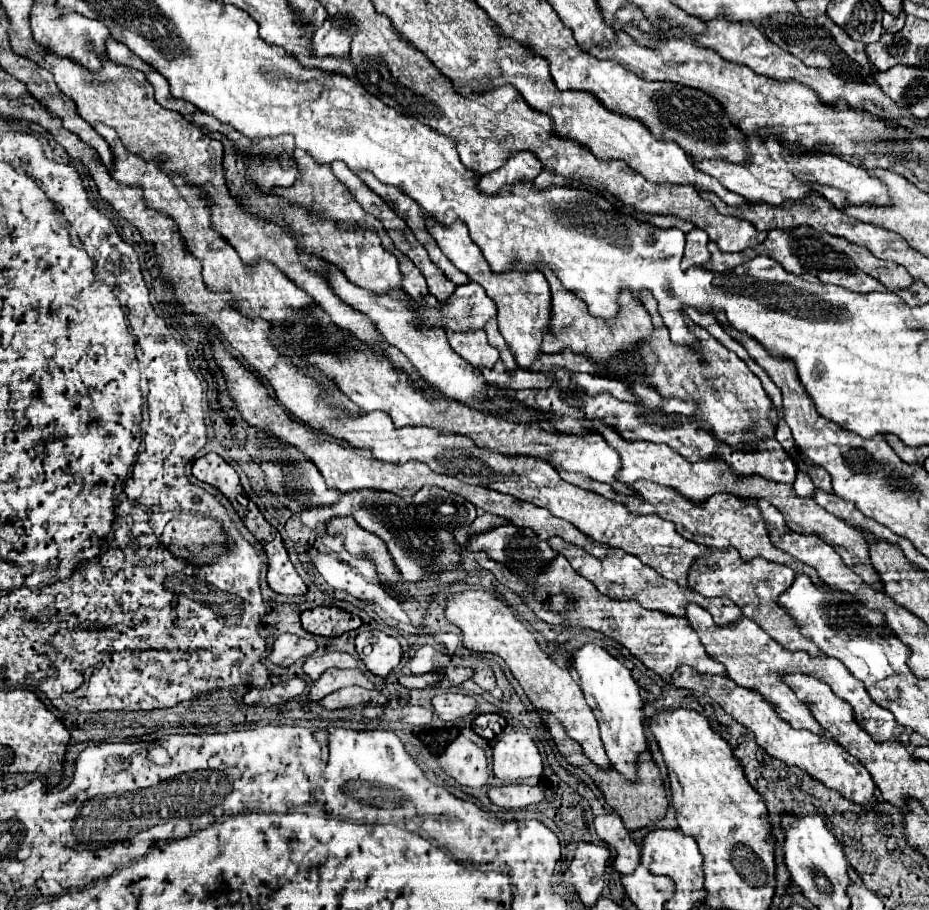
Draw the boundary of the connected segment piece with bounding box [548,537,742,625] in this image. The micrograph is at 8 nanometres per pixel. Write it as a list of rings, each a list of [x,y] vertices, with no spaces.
[[[552,537],[548,541],[548,545],[556,553],[564,555],[570,561],[570,565],[574,567],[576,573],[580,573],[582,577],[586,577],[590,583],[596,585],[596,589],[600,593],[604,593],[604,595],[608,595],[612,599],[634,599],[640,605],[644,605],[646,609],[656,609],[656,611],[662,611],[662,613],[682,615],[682,617],[684,617],[684,611],[686,611],[684,607],[688,603],[696,603],[696,605],[708,609],[718,625],[726,625],[726,623],[732,623],[734,619],[742,617],[742,611],[738,607],[734,607],[728,597],[712,597],[712,599],[706,599],[706,597],[702,597],[702,595],[698,595],[698,593],[694,593],[690,589],[682,589],[678,583],[674,583],[670,579],[664,579],[658,571],[654,571],[648,565],[644,565],[638,557],[628,555],[628,553],[624,553],[620,549],[612,549],[610,547],[608,555],[602,557],[602,559],[598,559],[598,557],[592,557],[582,547],[576,547],[572,543],[566,543],[560,537]]]

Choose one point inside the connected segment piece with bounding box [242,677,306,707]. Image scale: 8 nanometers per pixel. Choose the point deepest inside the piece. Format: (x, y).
(287, 690)

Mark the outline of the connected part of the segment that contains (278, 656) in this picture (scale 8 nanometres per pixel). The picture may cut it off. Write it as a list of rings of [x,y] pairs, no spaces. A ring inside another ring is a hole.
[[[284,633],[274,641],[274,647],[266,659],[274,665],[290,667],[294,661],[298,661],[306,655],[312,655],[314,651],[316,651],[314,639],[304,639],[304,637],[292,635],[292,633]]]

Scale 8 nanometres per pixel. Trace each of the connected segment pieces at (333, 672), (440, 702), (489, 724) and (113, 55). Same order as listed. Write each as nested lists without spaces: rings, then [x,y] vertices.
[[[326,669],[320,679],[316,679],[310,687],[308,699],[310,701],[320,701],[328,693],[334,693],[342,687],[350,685],[360,685],[364,689],[374,689],[374,685],[366,679],[366,675],[360,669]]]
[[[442,693],[432,699],[432,707],[442,721],[452,721],[470,715],[476,707],[476,701],[474,697],[460,693]]]
[[[486,713],[486,715],[478,715],[472,723],[472,729],[474,733],[478,733],[480,737],[484,737],[486,741],[498,737],[506,727],[506,721],[502,715],[496,715],[496,713]]]
[[[112,37],[106,39],[106,53],[108,53],[108,57],[110,57],[112,61],[118,61],[120,65],[130,65],[132,69],[138,69],[138,71],[144,71],[144,73],[154,71],[152,65],[146,65],[140,57],[136,57],[134,53],[130,53],[130,49],[128,49],[126,45],[114,41]]]

